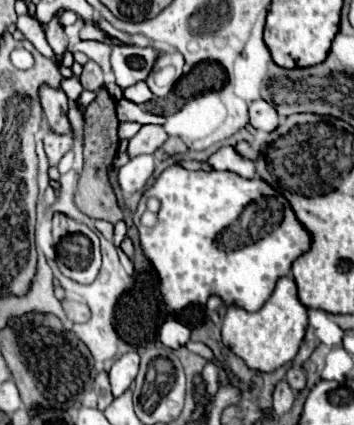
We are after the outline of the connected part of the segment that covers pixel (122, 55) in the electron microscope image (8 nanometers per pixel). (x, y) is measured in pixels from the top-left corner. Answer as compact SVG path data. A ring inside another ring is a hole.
M118 46L112 48L112 72L116 76L116 84L120 88L134 86L136 82L144 80L158 56L158 50L154 46L138 48L138 46Z

